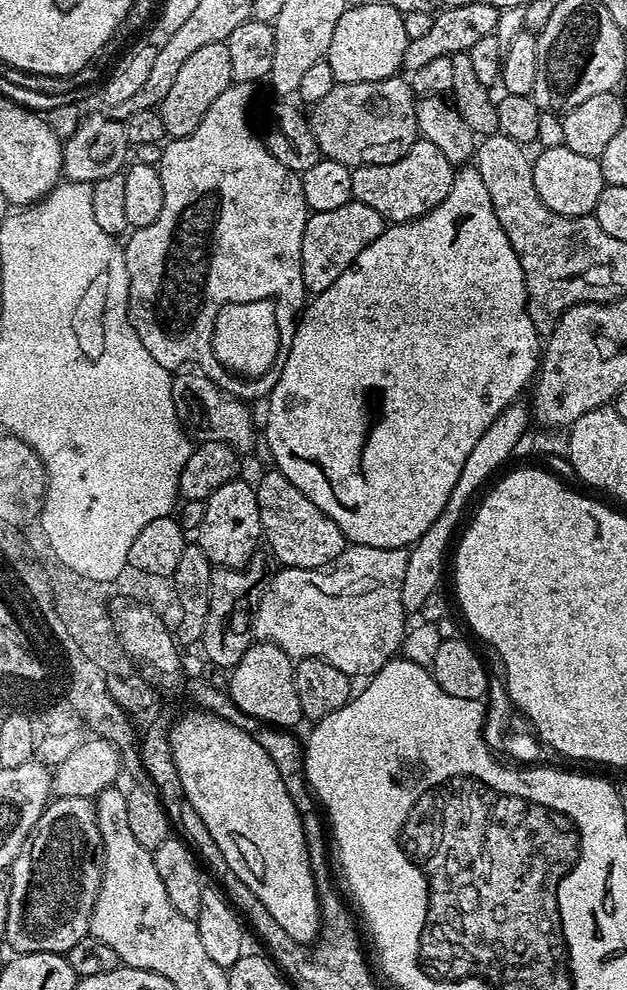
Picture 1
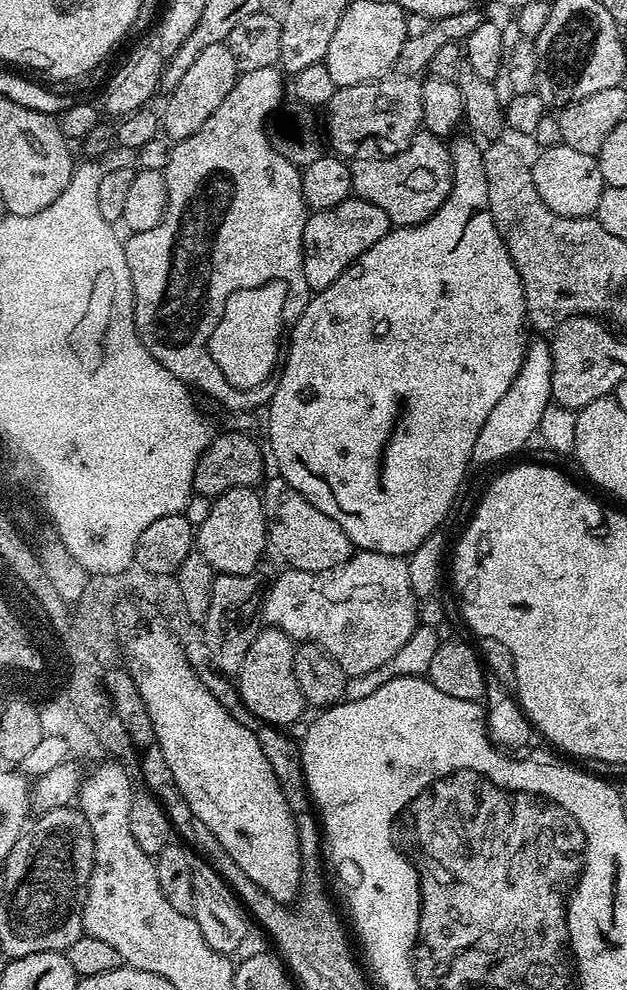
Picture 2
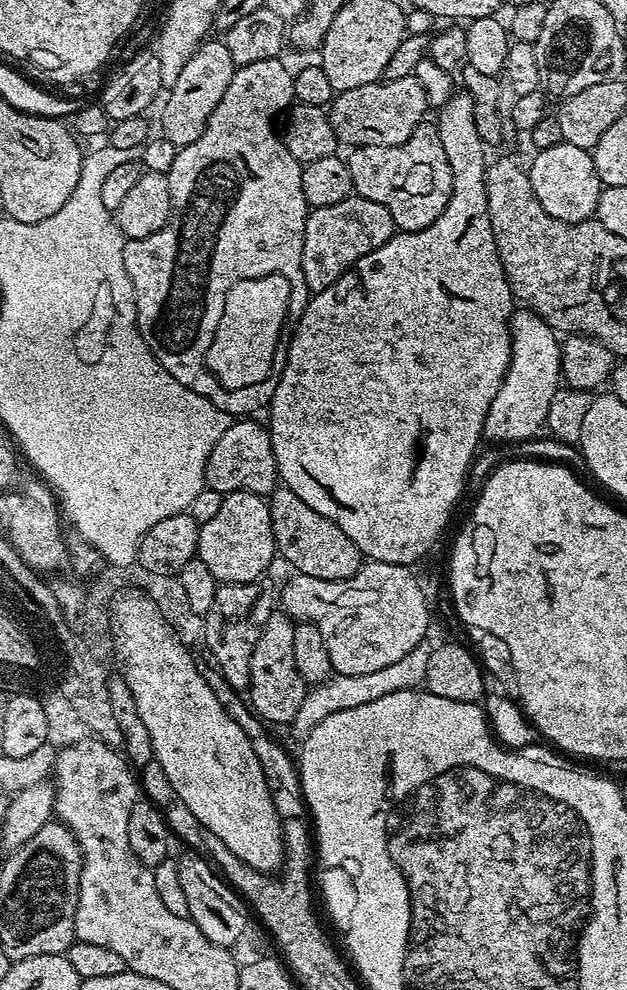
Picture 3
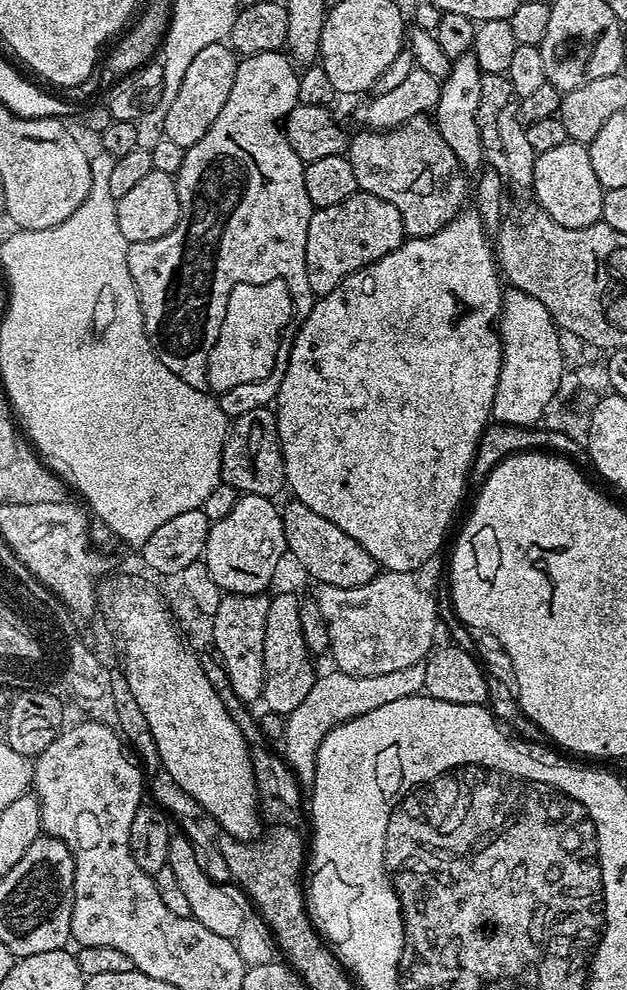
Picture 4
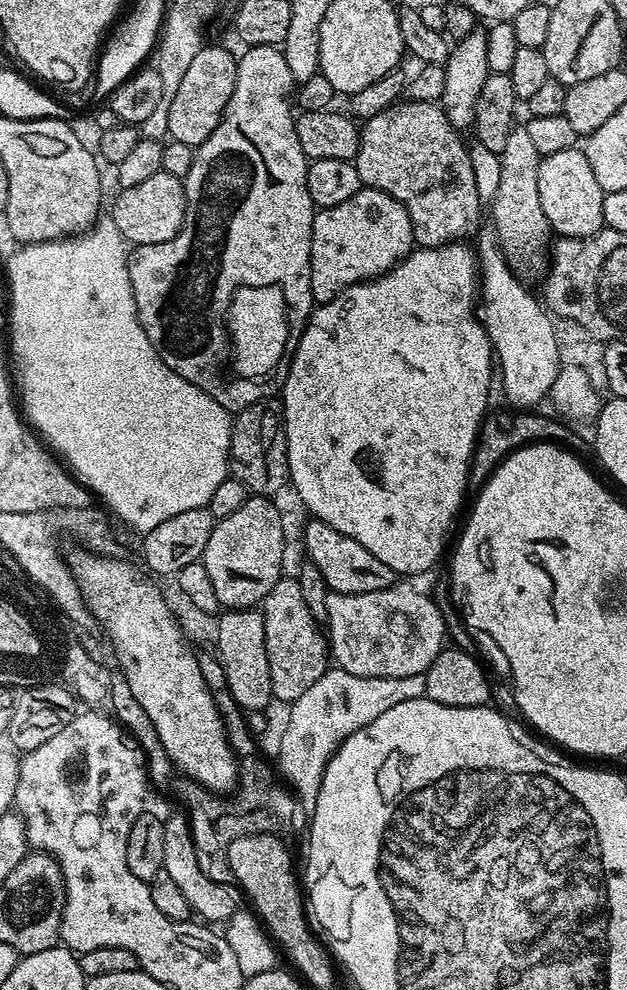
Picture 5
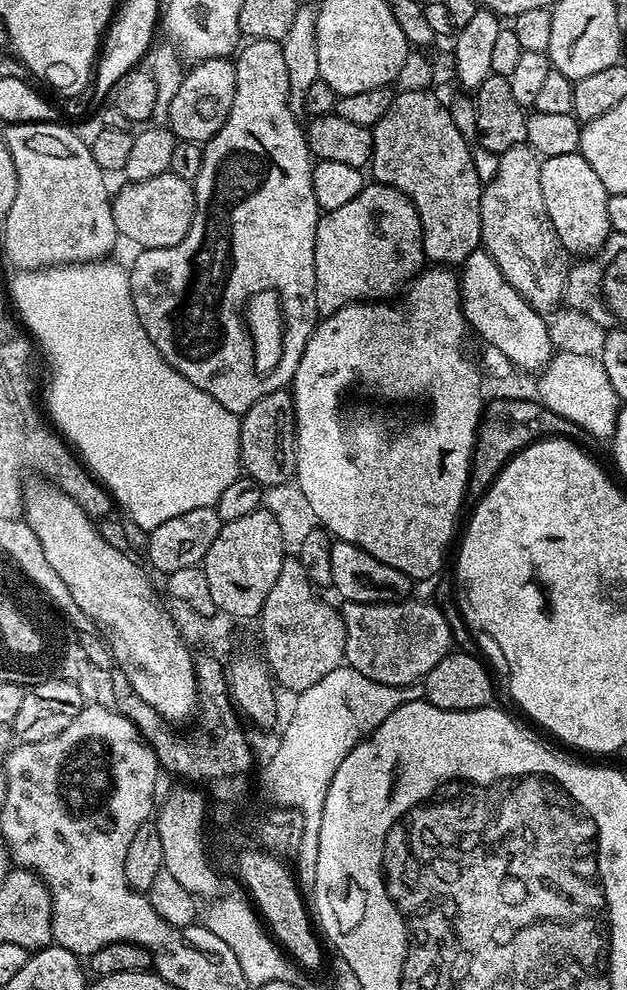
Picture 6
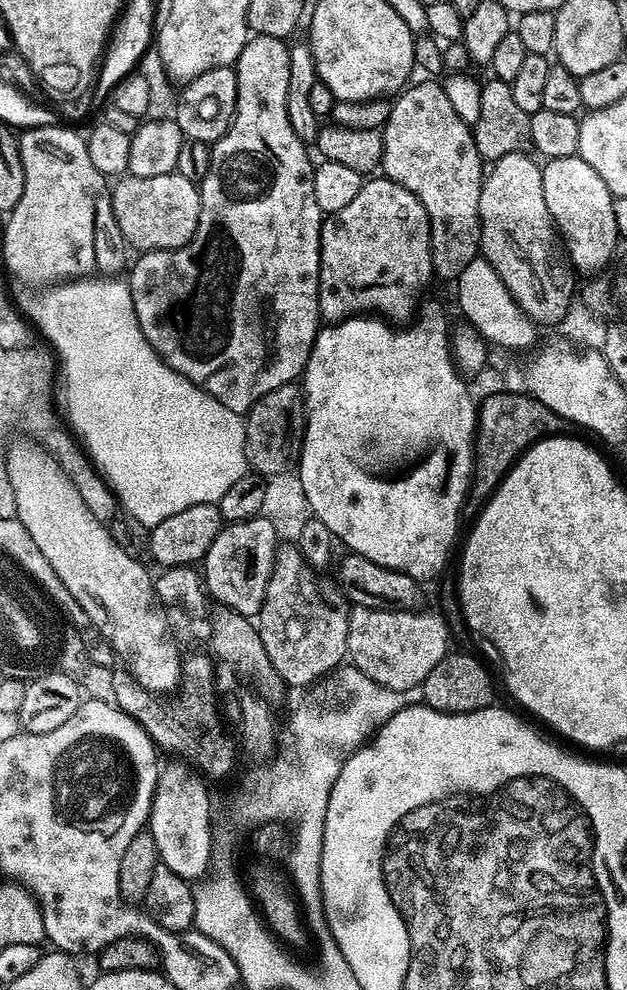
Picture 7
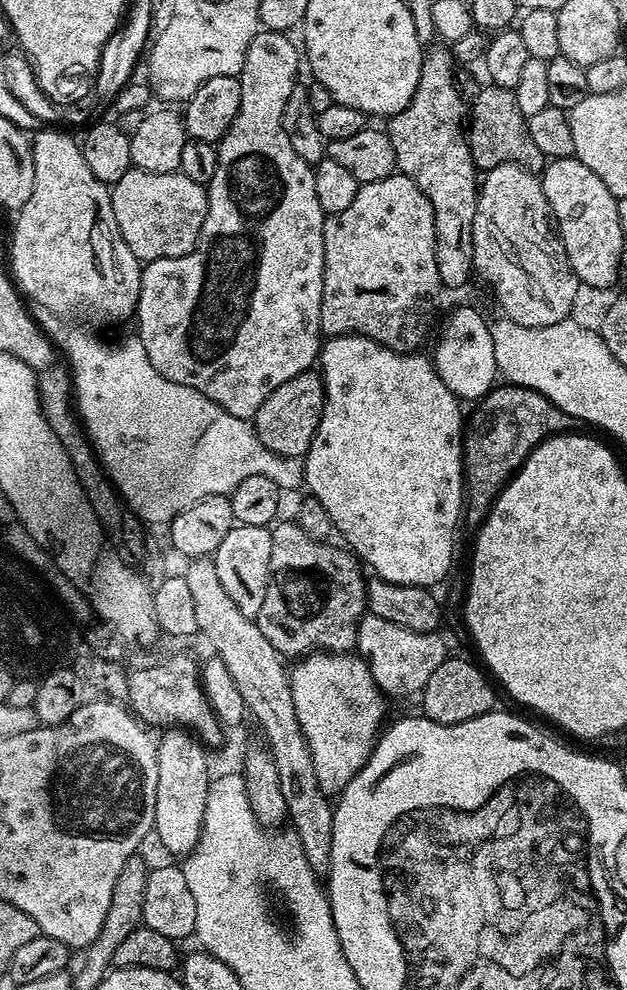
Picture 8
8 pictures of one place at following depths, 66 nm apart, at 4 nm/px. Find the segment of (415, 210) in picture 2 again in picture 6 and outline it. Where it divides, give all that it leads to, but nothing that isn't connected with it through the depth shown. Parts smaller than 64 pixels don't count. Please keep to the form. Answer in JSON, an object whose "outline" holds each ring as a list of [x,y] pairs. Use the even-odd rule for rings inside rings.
{"outline":[[[404,92],[394,95],[393,102],[372,129],[370,176],[409,196],[420,215],[424,235],[424,255],[436,266],[460,266],[464,259],[481,247],[480,193],[482,181],[474,170],[473,145],[460,133],[448,108],[432,92]]]}

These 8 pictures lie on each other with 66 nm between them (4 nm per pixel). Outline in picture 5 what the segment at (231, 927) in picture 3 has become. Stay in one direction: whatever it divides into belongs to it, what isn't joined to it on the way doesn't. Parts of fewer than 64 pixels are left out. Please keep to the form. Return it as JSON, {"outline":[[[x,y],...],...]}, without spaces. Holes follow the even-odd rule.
{"outline":[[[187,815],[167,817],[164,820],[162,851],[164,854],[163,872],[170,874],[171,880],[182,890],[186,902],[190,902],[193,913],[201,921],[220,920],[219,922],[226,922],[234,913],[241,911],[242,892],[235,883],[214,882],[213,879],[206,878],[205,874],[202,874],[202,869],[198,866],[195,843],[192,840],[191,826]]]}

